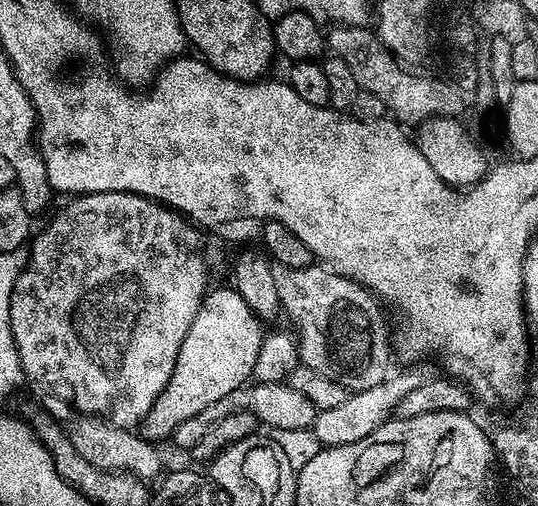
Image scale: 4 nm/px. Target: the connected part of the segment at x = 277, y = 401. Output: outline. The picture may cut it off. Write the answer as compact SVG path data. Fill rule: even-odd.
M258 381L257 383L247 383L241 385L236 391L228 391L224 399L216 399L212 407L204 407L204 411L192 415L192 419L184 419L180 427L176 427L172 438L173 444L176 443L186 451L192 451L200 439L204 439L204 431L212 427L224 415L232 415L238 409L247 409L256 415L256 419L263 426L270 425L271 430L276 429L310 429L318 417L319 409L314 406L312 399L308 395L303 395L301 391L296 391L289 383L280 381Z

